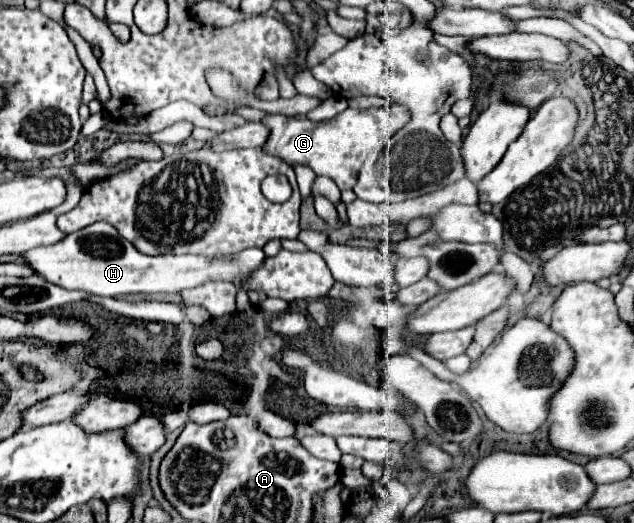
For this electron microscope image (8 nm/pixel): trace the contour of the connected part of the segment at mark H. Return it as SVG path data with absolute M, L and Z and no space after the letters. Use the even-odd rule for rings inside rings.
M94 222L78 232L68 234L64 240L32 248L28 252L18 254L20 262L30 266L44 280L62 286L66 290L82 290L98 296L122 296L132 292L180 292L184 288L192 288L209 281L229 281L242 283L264 260L261 248L248 248L237 258L218 256L202 258L202 256L146 256L140 254L126 238L118 234L118 230L108 222Z

